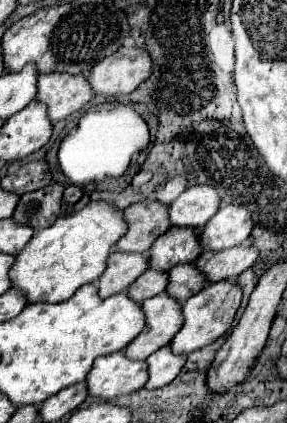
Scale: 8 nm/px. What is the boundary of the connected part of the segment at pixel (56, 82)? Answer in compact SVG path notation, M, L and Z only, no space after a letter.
M45 74L37 78L35 100L47 106L47 116L51 122L65 120L69 114L83 108L91 96L93 92L89 92L89 84L85 84L83 74Z

